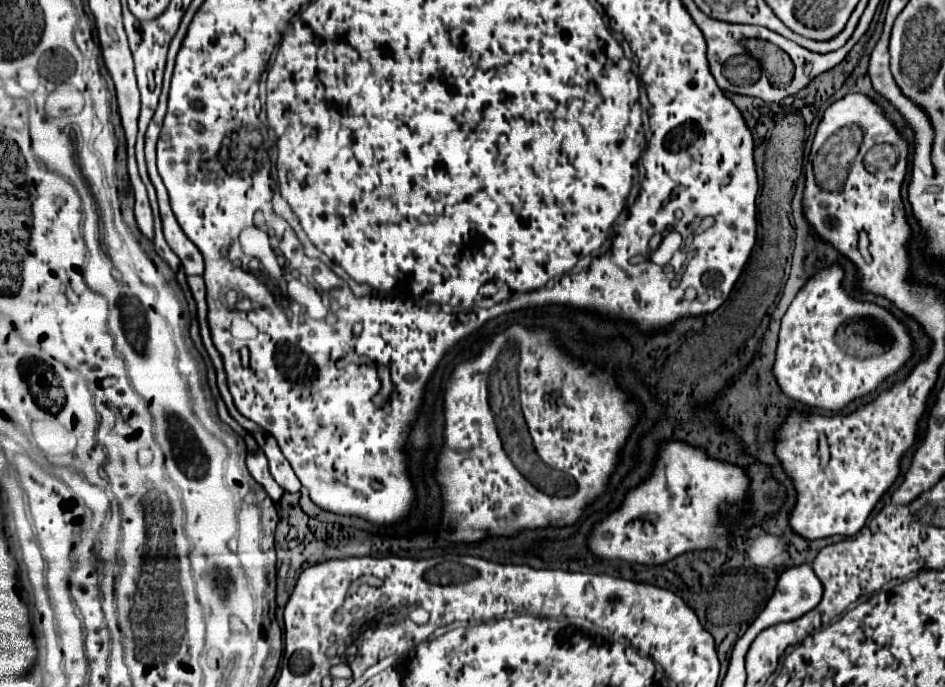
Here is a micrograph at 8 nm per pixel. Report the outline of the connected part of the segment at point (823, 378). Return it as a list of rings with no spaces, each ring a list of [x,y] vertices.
[[[834,265],[818,271],[786,311],[774,375],[790,399],[808,407],[840,411],[894,375],[910,353],[912,341],[906,327],[886,309],[848,295],[842,289],[842,269]]]

